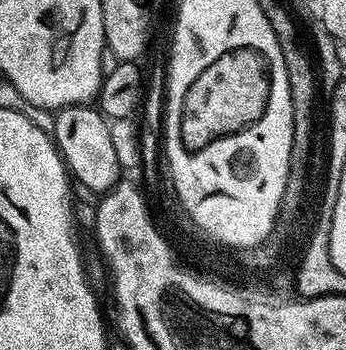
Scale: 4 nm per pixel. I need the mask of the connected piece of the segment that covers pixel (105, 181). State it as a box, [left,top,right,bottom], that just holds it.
[52,105,124,191]

